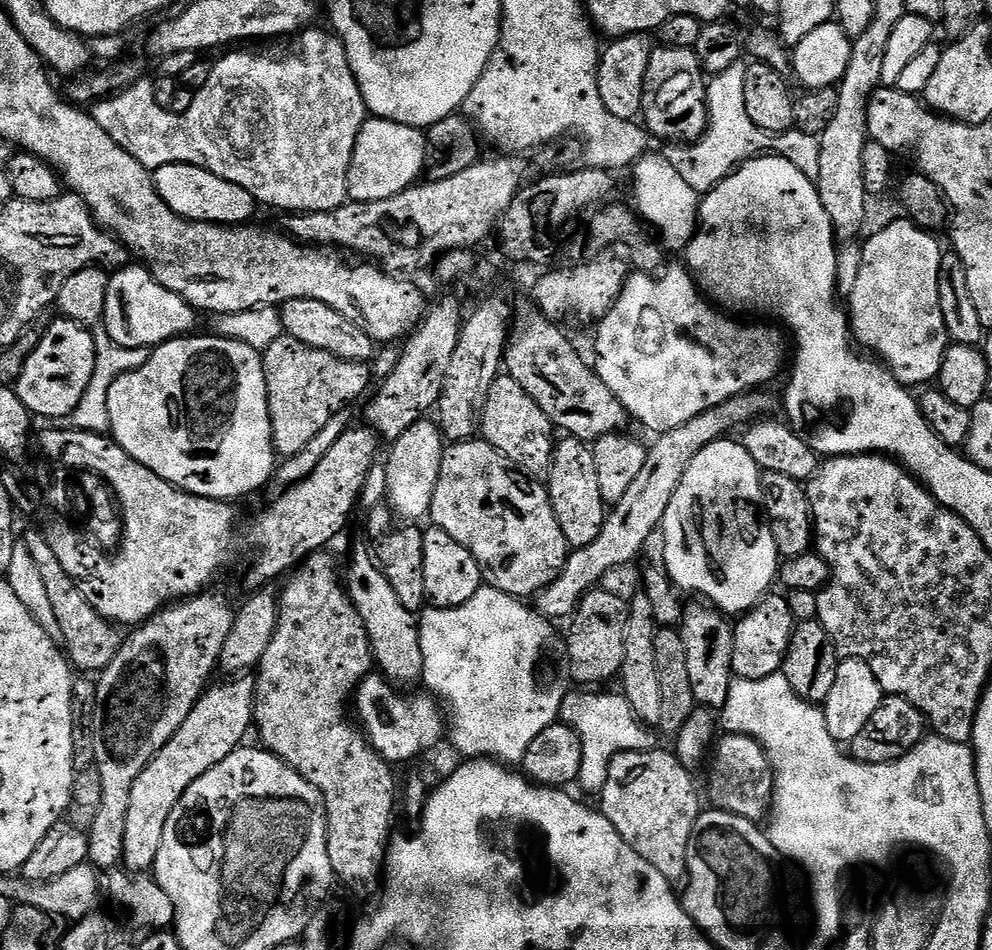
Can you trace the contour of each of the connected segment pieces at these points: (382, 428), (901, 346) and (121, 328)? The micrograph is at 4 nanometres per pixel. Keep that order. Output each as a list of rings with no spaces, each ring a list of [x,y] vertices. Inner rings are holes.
[[[444,300],[441,304],[436,304],[427,311],[424,319],[420,321],[418,330],[403,341],[404,348],[399,349],[400,357],[398,366],[379,385],[376,397],[368,404],[367,427],[376,433],[377,437],[386,438],[391,442],[402,438],[410,426],[414,426],[419,420],[425,419],[429,415],[428,411],[435,409],[440,402],[440,395],[446,382],[446,370],[450,370],[450,362],[454,359],[454,346],[458,346],[460,337],[460,325],[462,323],[462,312],[460,316],[460,304],[456,300]]]
[[[907,218],[899,219],[878,229],[868,241],[863,241],[862,270],[858,273],[857,284],[854,285],[854,294],[847,297],[846,311],[850,317],[855,343],[861,349],[879,357],[892,369],[893,376],[901,384],[928,386],[939,377],[942,358],[950,343],[938,294],[942,247],[932,237],[935,235],[929,229],[920,228]]]
[[[125,266],[111,273],[108,289],[106,290],[106,310],[104,311],[104,319],[102,326],[110,334],[113,345],[122,346],[121,349],[130,348],[151,349],[153,346],[164,344],[168,340],[175,340],[181,336],[189,335],[193,331],[192,328],[198,319],[196,309],[190,307],[184,301],[184,297],[172,292],[166,286],[162,286],[152,276],[151,271],[147,267],[132,268],[133,266]]]

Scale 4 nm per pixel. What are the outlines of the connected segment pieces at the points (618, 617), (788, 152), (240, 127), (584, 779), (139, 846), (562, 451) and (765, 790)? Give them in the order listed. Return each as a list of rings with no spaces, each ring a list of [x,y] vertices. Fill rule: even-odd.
[[[597,586],[581,598],[580,605],[570,617],[568,628],[568,672],[580,686],[604,686],[607,680],[615,681],[622,670],[622,658],[626,654],[627,599],[607,592],[604,586]]]
[[[741,62],[734,66],[729,66],[727,70],[715,73],[706,84],[708,90],[708,129],[704,131],[703,136],[699,140],[687,146],[668,146],[663,149],[663,156],[669,160],[670,165],[674,166],[678,170],[679,176],[683,177],[683,181],[687,185],[692,186],[699,194],[709,192],[711,188],[718,186],[718,182],[726,179],[735,168],[739,168],[747,160],[761,154],[771,154],[786,158],[790,162],[794,162],[794,166],[798,166],[798,170],[802,170],[802,174],[809,176],[812,181],[818,178],[820,141],[817,137],[807,136],[805,132],[795,130],[777,133],[767,132],[758,126],[754,126],[754,122],[750,122],[750,114],[746,114],[745,97],[747,69],[748,64]]]
[[[310,28],[297,38],[292,48],[296,52],[293,56],[286,58],[256,56],[250,52],[232,52],[220,60],[217,59],[213,63],[210,79],[206,82],[206,86],[195,89],[196,97],[190,106],[190,110],[186,110],[186,114],[181,116],[176,112],[163,108],[156,101],[152,89],[152,80],[148,78],[137,80],[129,88],[124,88],[107,98],[97,99],[91,105],[90,111],[93,118],[98,122],[98,126],[102,126],[102,130],[106,130],[106,134],[110,134],[110,138],[114,138],[114,142],[118,142],[118,146],[122,146],[122,150],[126,150],[131,156],[138,158],[138,162],[142,162],[144,168],[155,170],[171,164],[198,166],[214,173],[215,176],[226,182],[234,182],[238,186],[242,186],[242,190],[246,190],[255,198],[257,205],[269,204],[272,208],[281,208],[279,211],[284,214],[329,212],[338,206],[349,203],[348,178],[350,162],[353,160],[354,146],[358,142],[358,134],[368,119],[368,111],[365,100],[362,98],[361,88],[358,86],[357,79],[354,78],[353,71],[350,70],[349,58],[345,54],[345,46],[335,33],[327,29],[324,31]]]
[[[576,690],[565,695],[560,707],[560,720],[569,724],[582,738],[582,768],[579,787],[592,794],[599,794],[606,786],[610,774],[610,762],[620,752],[648,752],[657,747],[657,733],[634,714],[630,702],[619,692],[608,690]]]
[[[240,674],[228,678],[225,684],[213,683],[200,695],[200,700],[186,714],[186,722],[158,750],[158,754],[138,774],[130,793],[130,810],[126,817],[126,846],[124,847],[123,867],[133,874],[144,874],[155,865],[158,849],[162,846],[162,830],[174,806],[206,770],[218,766],[245,743],[244,735],[253,727],[256,714],[256,677]]]
[[[565,435],[563,439],[552,452],[552,467],[546,472],[546,487],[554,518],[558,518],[562,534],[566,534],[569,549],[575,550],[590,546],[590,542],[594,542],[594,538],[602,534],[606,505],[602,490],[598,487],[598,470],[594,466],[591,447],[585,441],[575,440],[569,435]]]
[[[737,732],[721,735],[715,741],[714,751],[710,756],[712,769],[708,772],[708,796],[712,799],[713,809],[738,814],[738,818],[746,818],[757,822],[769,815],[772,806],[772,790],[774,777],[772,763],[758,741]]]

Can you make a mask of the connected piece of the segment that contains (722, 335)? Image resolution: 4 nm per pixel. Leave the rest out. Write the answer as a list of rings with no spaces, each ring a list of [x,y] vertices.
[[[668,266],[656,275],[633,271],[614,306],[599,321],[594,359],[596,373],[614,390],[618,402],[622,402],[635,423],[637,420],[645,424],[652,434],[674,430],[674,426],[682,426],[690,422],[690,418],[698,418],[698,414],[730,398],[768,386],[779,374],[784,364],[785,333],[771,323],[739,324],[731,318],[736,319],[710,303],[687,267]]]

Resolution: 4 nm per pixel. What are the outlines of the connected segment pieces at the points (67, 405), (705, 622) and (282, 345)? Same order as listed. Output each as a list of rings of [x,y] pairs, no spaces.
[[[56,319],[22,366],[22,374],[14,385],[18,398],[22,398],[33,417],[45,416],[52,420],[48,422],[63,421],[60,420],[63,416],[64,419],[71,417],[74,406],[78,406],[78,402],[82,402],[82,394],[86,394],[86,386],[90,386],[90,378],[94,378],[95,357],[92,333],[85,325]]]
[[[708,602],[683,605],[683,616],[678,625],[682,647],[686,649],[686,667],[690,674],[690,686],[694,689],[697,705],[709,710],[723,709],[730,694],[734,679],[732,659],[734,658],[734,624],[725,613]]]
[[[287,334],[278,337],[262,355],[272,419],[272,444],[284,458],[303,450],[334,414],[352,406],[348,404],[354,403],[374,380],[365,361],[343,360],[326,350],[306,346],[306,342],[298,342]]]

